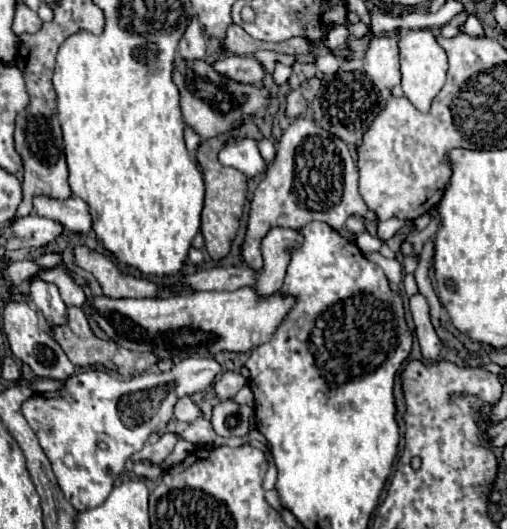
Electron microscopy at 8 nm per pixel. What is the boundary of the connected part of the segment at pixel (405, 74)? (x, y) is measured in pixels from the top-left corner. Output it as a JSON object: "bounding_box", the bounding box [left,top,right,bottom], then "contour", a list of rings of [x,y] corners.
{"bounding_box":[398,30,448,112],"contour":[[[408,30],[400,36],[398,40],[398,50],[400,58],[401,87],[404,96],[420,110],[426,112],[430,108],[432,98],[440,92],[446,80],[446,70],[448,70],[448,60],[446,52],[438,46],[432,30]]]}

